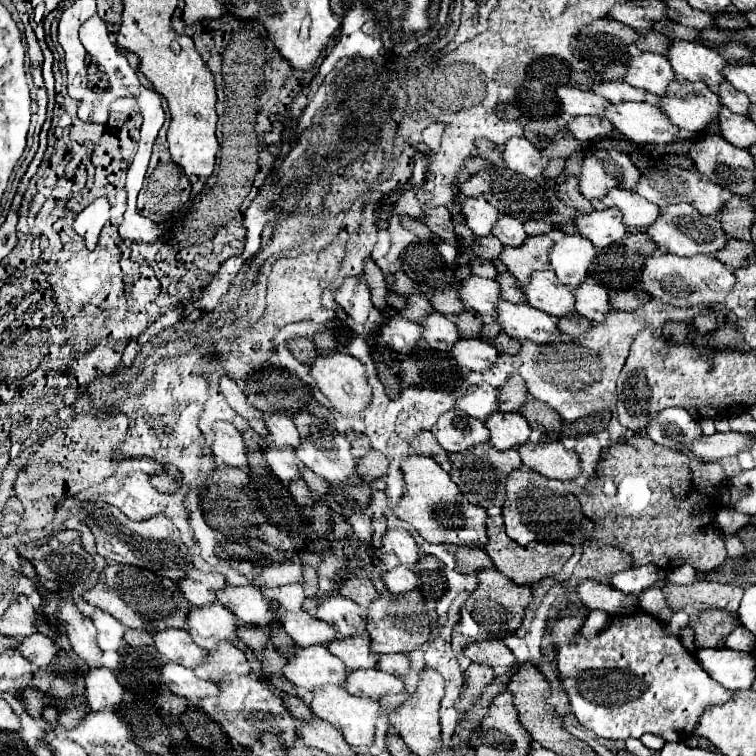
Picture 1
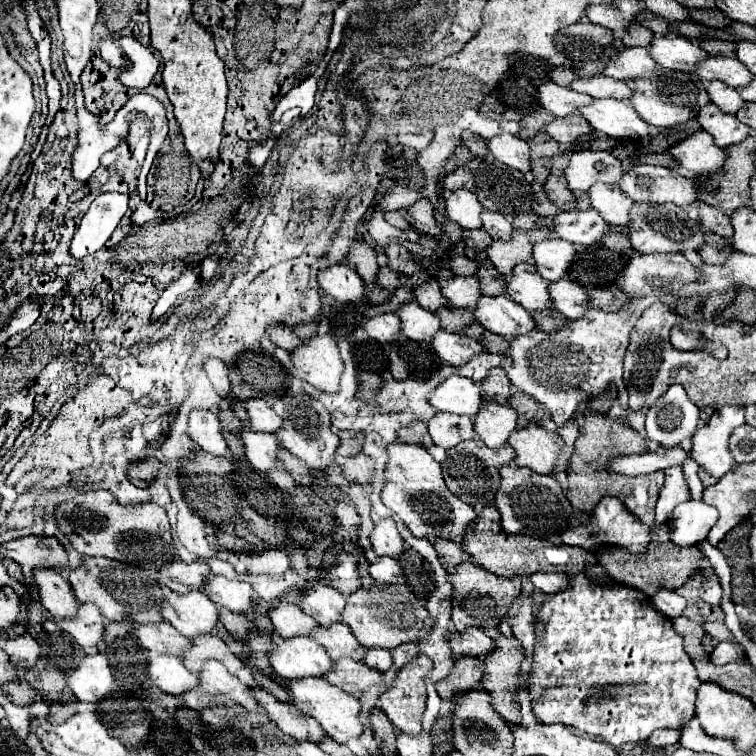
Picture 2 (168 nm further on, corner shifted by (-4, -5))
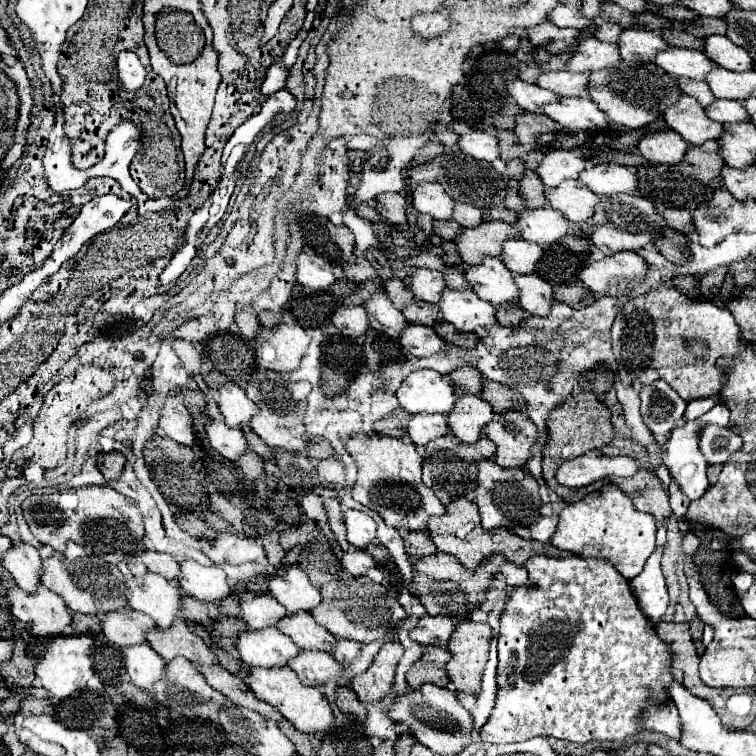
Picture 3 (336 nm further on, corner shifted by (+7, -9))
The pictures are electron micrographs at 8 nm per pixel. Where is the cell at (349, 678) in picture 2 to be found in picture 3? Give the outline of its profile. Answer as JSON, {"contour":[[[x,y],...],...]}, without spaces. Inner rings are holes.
{"contour":[[[301,651],[289,667],[299,675],[301,683],[305,685],[325,685],[333,677],[343,675],[343,665],[333,659],[333,655],[323,651]]]}

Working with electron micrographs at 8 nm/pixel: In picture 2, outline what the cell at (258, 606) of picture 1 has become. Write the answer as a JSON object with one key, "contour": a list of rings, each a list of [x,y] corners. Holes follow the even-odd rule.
{"contour":[[[210,575],[204,593],[218,605],[234,611],[248,613],[252,609],[252,585],[244,581],[226,579],[222,575]]]}

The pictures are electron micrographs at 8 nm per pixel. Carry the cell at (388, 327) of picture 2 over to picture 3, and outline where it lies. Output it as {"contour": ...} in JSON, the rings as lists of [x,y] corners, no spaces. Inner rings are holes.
{"contour":[[[339,307],[333,313],[333,325],[345,337],[363,337],[369,329],[369,313],[365,307]]]}

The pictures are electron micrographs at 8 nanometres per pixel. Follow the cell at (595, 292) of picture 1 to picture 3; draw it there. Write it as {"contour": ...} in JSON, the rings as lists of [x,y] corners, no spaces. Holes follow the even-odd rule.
{"contour":[[[515,275],[515,283],[517,283],[519,291],[521,291],[519,305],[527,313],[531,313],[531,315],[549,315],[549,307],[553,305],[555,299],[553,299],[553,287],[547,281],[543,281],[539,275]]]}

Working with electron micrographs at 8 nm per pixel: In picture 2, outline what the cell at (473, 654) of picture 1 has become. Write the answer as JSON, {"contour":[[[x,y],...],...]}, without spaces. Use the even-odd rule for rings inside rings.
{"contour":[[[468,627],[464,633],[448,633],[446,639],[450,641],[450,649],[456,657],[472,655],[484,657],[488,651],[494,649],[494,641],[478,627]]]}

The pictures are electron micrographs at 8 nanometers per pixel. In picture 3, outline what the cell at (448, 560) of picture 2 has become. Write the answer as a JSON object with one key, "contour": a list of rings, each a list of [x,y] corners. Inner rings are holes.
{"contour":[[[409,531],[409,533],[401,533],[405,539],[405,549],[407,555],[413,559],[421,559],[425,555],[435,555],[437,549],[433,547],[433,541],[429,539],[427,531]]]}

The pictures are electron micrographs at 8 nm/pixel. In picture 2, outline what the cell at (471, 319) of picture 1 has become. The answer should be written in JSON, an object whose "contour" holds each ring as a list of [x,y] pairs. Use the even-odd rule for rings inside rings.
{"contour":[[[444,305],[440,307],[438,311],[434,311],[438,317],[440,317],[440,325],[442,329],[446,331],[462,331],[468,323],[472,323],[472,313],[468,309],[456,309],[456,307],[450,307],[450,305]]]}

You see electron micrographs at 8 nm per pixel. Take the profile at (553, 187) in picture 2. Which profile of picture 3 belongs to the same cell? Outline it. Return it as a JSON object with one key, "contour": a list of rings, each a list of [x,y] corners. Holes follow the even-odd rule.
{"contour":[[[527,169],[523,179],[519,181],[519,195],[523,199],[523,203],[529,207],[529,209],[537,209],[537,207],[545,207],[545,185],[541,183],[541,177]]]}

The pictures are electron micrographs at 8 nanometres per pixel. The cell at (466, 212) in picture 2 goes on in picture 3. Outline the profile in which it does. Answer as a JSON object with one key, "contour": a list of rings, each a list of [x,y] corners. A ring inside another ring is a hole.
{"contour":[[[439,183],[415,185],[411,191],[411,201],[419,213],[427,213],[433,219],[439,221],[453,219],[455,201],[445,193],[445,189]]]}

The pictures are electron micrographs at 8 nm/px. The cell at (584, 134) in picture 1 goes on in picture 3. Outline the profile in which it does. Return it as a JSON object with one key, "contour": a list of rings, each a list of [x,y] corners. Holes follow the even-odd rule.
{"contour":[[[523,113],[517,117],[517,139],[523,145],[535,145],[537,137],[543,133],[551,133],[557,129],[557,123],[553,123],[553,119],[549,119],[547,115],[541,113]]]}

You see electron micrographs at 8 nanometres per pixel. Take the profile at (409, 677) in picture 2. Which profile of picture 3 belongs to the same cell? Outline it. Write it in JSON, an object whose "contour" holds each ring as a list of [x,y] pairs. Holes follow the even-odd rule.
{"contour":[[[389,641],[377,653],[373,665],[365,673],[351,679],[351,687],[355,689],[361,703],[377,705],[385,699],[387,691],[393,689],[395,669],[401,657],[403,657],[401,643]]]}

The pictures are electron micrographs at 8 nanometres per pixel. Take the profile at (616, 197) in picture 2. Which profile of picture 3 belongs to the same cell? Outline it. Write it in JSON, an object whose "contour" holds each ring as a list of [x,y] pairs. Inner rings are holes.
{"contour":[[[569,179],[555,189],[547,189],[545,197],[553,209],[559,209],[573,223],[589,221],[599,203],[599,195],[575,179]]]}

